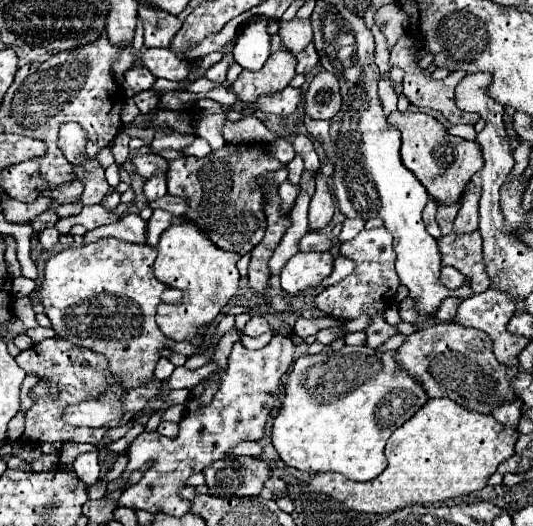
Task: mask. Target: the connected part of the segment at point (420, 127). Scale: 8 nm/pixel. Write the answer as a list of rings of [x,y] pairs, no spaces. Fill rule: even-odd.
[[[394,111],[388,115],[388,121],[400,131],[402,147],[400,157],[406,169],[410,169],[416,179],[426,187],[428,195],[438,201],[438,205],[458,203],[462,197],[462,189],[468,181],[478,173],[484,165],[480,145],[476,141],[464,141],[460,137],[450,137],[448,131],[430,115],[422,111]]]

